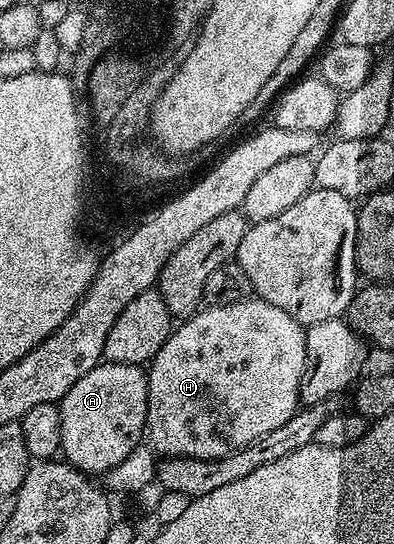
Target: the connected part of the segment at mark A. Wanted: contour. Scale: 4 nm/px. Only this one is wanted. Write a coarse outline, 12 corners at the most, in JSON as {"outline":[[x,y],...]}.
{"outline":[[103,361],[62,397],[61,457],[105,475],[143,441],[148,374]]}

